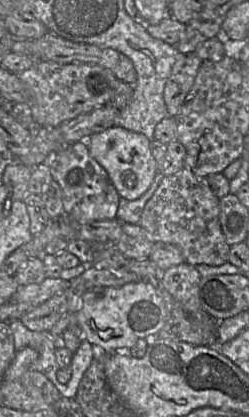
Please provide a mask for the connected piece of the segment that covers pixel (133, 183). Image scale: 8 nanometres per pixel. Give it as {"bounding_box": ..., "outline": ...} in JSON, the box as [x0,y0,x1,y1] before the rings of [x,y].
{"bounding_box":[85,126,159,200],"outline":[[[112,126],[101,133],[90,136],[85,144],[91,156],[107,171],[120,197],[136,200],[149,189],[159,171],[150,142],[142,133]]]}

